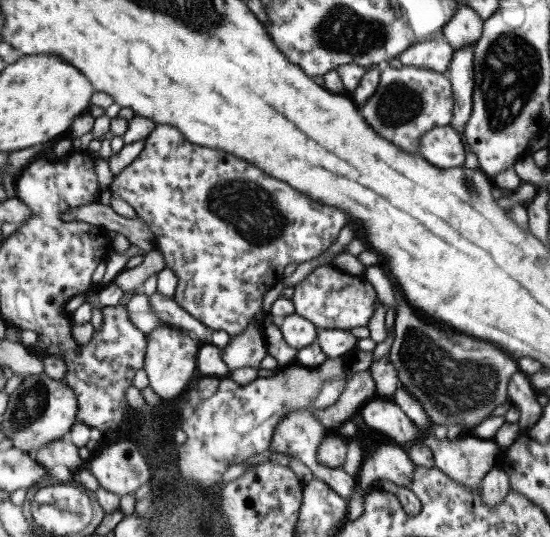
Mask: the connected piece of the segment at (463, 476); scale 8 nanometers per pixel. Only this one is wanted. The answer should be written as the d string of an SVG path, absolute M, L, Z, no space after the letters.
M431 431L420 432L422 445L425 444L431 450L434 466L449 478L469 489L480 487L481 479L485 473L495 466L496 458L500 453L499 446L493 440L481 440L472 434L463 435L460 443L447 441L447 439L437 440Z

